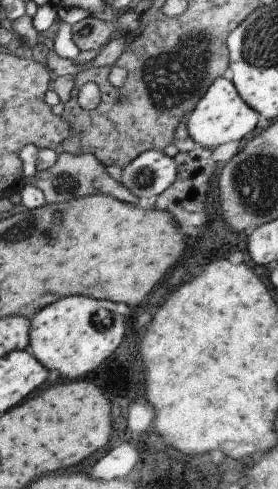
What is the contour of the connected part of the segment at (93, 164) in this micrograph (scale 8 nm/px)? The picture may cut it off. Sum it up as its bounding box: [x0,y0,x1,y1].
[34,151,139,205]

